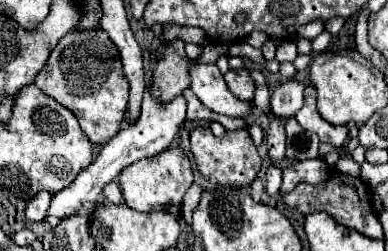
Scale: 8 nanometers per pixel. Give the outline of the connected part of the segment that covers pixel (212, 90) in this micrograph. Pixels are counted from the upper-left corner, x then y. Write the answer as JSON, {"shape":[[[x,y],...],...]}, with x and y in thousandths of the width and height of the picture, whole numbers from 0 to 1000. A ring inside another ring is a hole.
{"shape":[[[508,247],[492,255],[487,311],[492,311],[487,351],[539,438],[575,454],[575,462],[595,462],[595,470],[642,454],[647,414],[606,390],[590,367],[590,351],[575,319],[575,295],[564,287],[564,271],[554,255],[508,255]]]}

